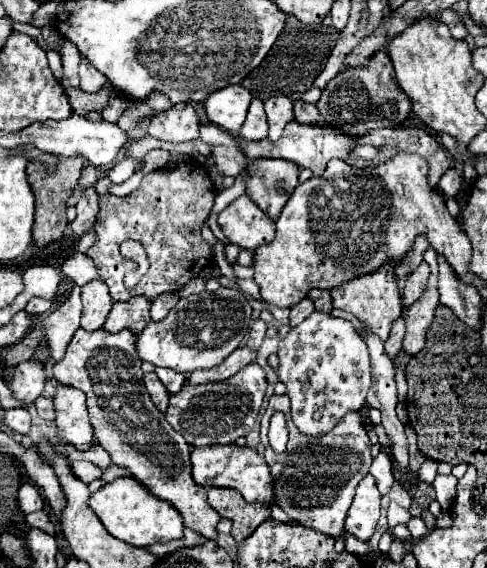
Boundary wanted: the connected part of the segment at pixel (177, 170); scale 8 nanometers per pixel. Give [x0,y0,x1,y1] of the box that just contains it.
[86,162,216,302]

